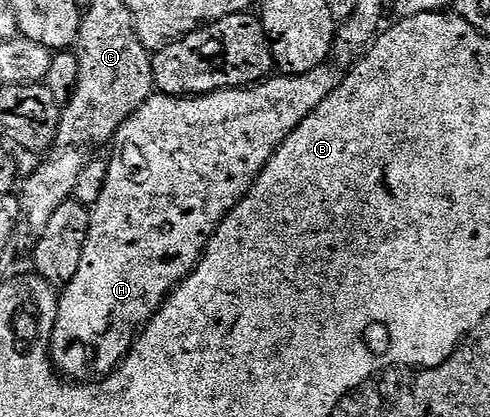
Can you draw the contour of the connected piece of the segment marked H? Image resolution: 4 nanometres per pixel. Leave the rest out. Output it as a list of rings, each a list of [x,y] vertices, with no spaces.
[[[326,62],[304,75],[276,74],[250,87],[231,87],[227,91],[213,91],[210,95],[176,97],[153,93],[119,126],[113,146],[123,152],[115,151],[111,157],[109,156],[107,180],[101,189],[100,199],[89,211],[91,224],[87,226],[87,240],[81,253],[81,263],[77,265],[77,273],[71,278],[71,282],[62,288],[63,296],[60,297],[59,308],[55,311],[55,328],[51,331],[49,358],[60,376],[71,381],[95,381],[100,377],[110,375],[126,359],[127,352],[131,350],[137,336],[151,322],[151,318],[163,306],[168,295],[195,270],[207,249],[207,242],[219,228],[220,221],[226,217],[228,211],[232,211],[247,196],[251,186],[255,184],[255,178],[263,172],[263,167],[275,156],[275,150],[286,141],[289,133],[293,133],[293,129],[297,129],[297,125],[301,125],[301,121],[305,121],[305,117],[309,117],[309,113],[317,109],[317,105],[325,101],[325,97],[329,97],[343,84],[344,72],[331,66],[330,62]]]

